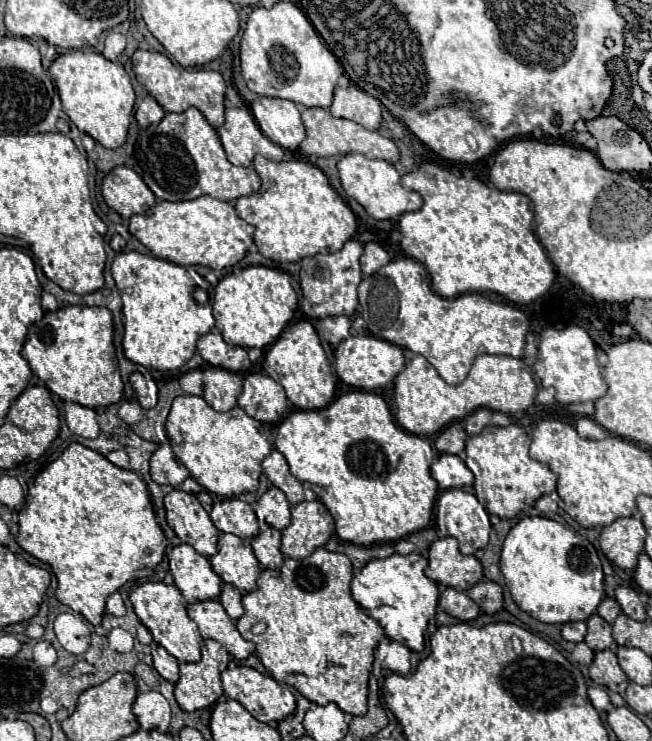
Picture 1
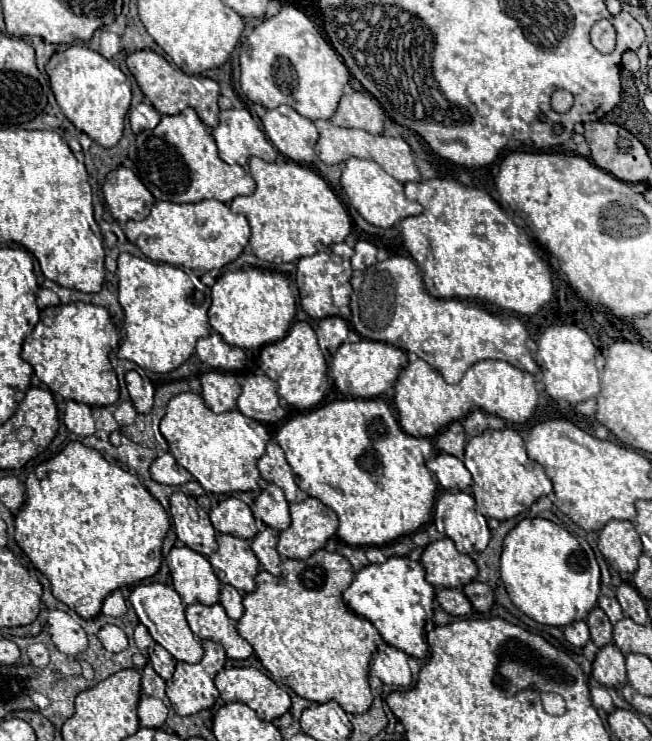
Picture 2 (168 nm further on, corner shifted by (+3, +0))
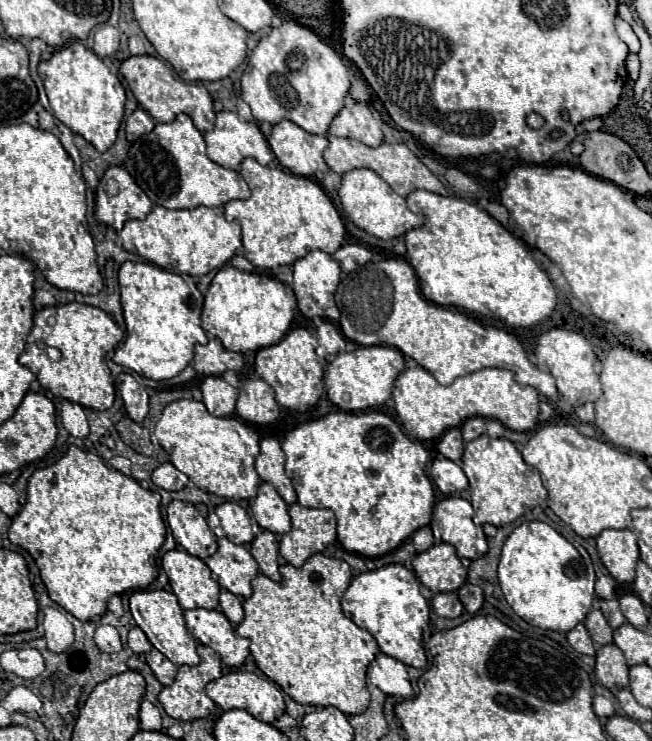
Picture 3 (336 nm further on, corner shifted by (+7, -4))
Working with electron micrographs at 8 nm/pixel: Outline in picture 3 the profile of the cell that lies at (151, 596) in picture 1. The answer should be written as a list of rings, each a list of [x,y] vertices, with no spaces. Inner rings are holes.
[[[141,590],[141,592],[133,592],[129,598],[129,606],[131,606],[131,614],[137,622],[137,626],[147,634],[149,642],[163,654],[167,656],[173,664],[177,666],[197,666],[199,664],[199,656],[195,652],[197,642],[195,638],[189,634],[185,620],[183,620],[183,610],[177,604],[177,596],[173,592],[167,590]]]

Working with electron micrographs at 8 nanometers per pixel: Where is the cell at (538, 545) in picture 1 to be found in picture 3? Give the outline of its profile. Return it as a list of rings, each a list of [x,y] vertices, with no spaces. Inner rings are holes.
[[[537,520],[517,526],[505,540],[499,558],[499,584],[515,614],[543,630],[569,632],[585,620],[595,598],[593,568],[585,566],[573,544]]]

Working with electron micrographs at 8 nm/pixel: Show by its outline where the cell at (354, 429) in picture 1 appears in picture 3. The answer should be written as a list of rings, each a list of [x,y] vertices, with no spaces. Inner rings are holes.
[[[337,410],[337,412],[331,412],[331,414],[325,414],[317,420],[311,420],[311,422],[305,422],[297,428],[293,428],[285,440],[281,442],[281,448],[285,452],[285,458],[287,458],[287,464],[285,464],[285,470],[287,470],[287,476],[291,478],[293,482],[293,488],[297,492],[297,502],[303,504],[303,506],[309,506],[309,508],[329,508],[335,512],[335,518],[337,518],[337,536],[339,536],[339,542],[343,544],[345,550],[349,552],[355,552],[355,554],[361,554],[361,556],[367,556],[367,558],[373,558],[373,556],[383,556],[391,550],[395,550],[401,542],[405,542],[407,538],[413,536],[415,530],[427,526],[431,522],[431,514],[433,514],[433,504],[435,504],[435,494],[433,494],[433,484],[431,480],[427,478],[425,474],[425,468],[423,464],[427,462],[427,450],[419,444],[419,442],[413,442],[409,440],[403,430],[399,428],[399,424],[389,418],[387,414],[383,412],[377,412],[377,410],[367,410],[367,412],[343,412],[343,410]]]

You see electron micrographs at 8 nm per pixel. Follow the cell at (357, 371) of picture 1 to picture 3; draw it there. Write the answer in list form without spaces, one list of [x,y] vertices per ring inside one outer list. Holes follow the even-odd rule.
[[[361,346],[355,352],[341,352],[325,370],[325,386],[329,400],[345,412],[359,412],[381,406],[393,390],[393,382],[405,368],[403,354],[389,346]]]

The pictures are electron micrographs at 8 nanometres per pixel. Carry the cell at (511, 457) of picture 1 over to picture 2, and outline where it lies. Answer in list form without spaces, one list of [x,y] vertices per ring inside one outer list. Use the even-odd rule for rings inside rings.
[[[513,428],[485,430],[481,436],[469,438],[463,462],[473,476],[473,496],[477,500],[477,510],[485,518],[509,520],[529,510],[529,506],[541,496],[553,492],[551,480],[545,476],[543,466],[527,458],[525,444]]]

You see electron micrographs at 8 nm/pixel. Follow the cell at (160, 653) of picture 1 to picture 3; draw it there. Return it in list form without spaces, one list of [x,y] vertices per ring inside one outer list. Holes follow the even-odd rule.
[[[151,650],[149,654],[147,654],[147,664],[149,664],[149,668],[153,670],[153,674],[155,674],[155,678],[163,684],[163,686],[169,686],[173,680],[175,680],[175,676],[177,676],[177,666],[171,662],[171,660],[167,660],[159,650]]]

